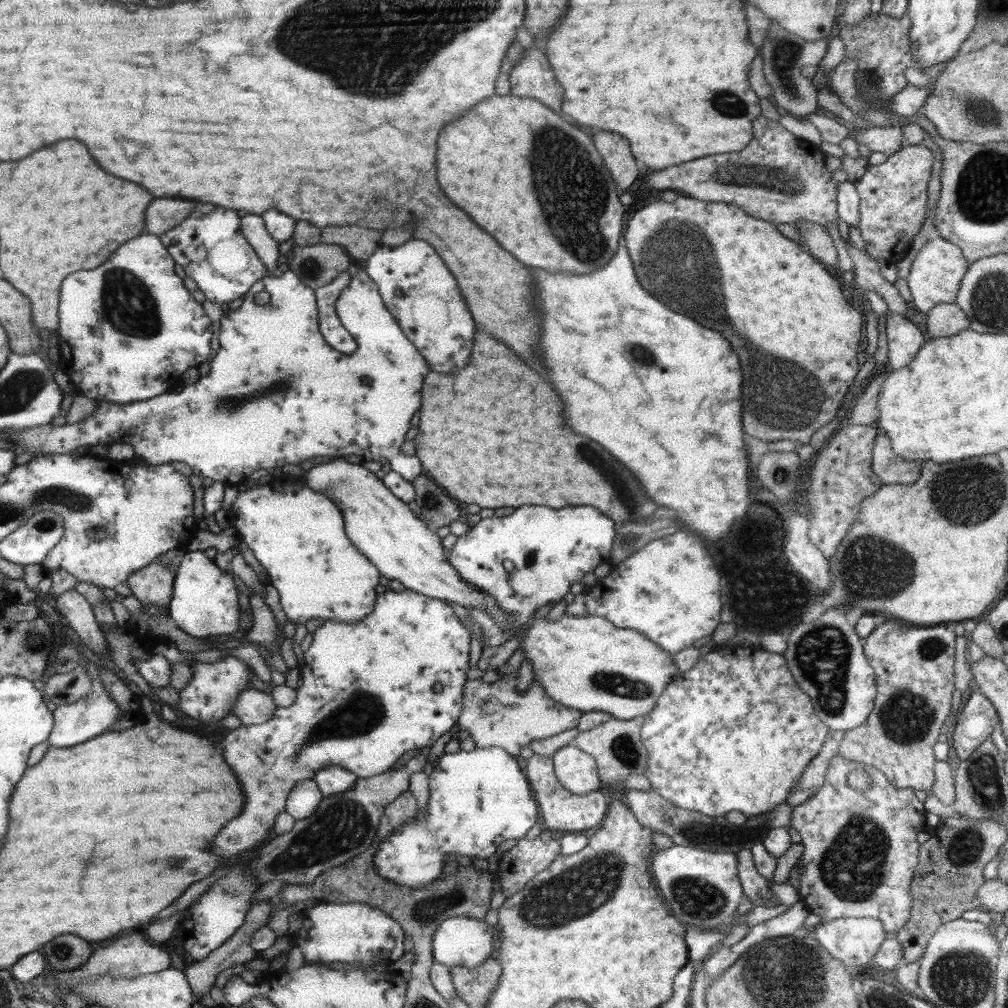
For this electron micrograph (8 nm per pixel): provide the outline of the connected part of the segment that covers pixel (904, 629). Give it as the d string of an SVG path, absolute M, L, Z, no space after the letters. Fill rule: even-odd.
M890 619L864 639L863 651L876 676L876 704L864 724L845 731L840 755L875 766L898 788L931 788L937 761L934 746L952 712L956 637L944 626L926 628Z

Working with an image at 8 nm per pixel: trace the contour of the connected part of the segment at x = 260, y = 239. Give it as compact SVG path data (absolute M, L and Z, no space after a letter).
M252 213L242 214L240 230L267 270L272 272L276 269L281 255L278 250L279 243L270 236L263 218Z

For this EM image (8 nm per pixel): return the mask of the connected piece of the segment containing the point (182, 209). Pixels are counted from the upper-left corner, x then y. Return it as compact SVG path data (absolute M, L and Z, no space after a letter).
M156 198L146 210L146 230L160 236L180 224L194 210L192 202Z

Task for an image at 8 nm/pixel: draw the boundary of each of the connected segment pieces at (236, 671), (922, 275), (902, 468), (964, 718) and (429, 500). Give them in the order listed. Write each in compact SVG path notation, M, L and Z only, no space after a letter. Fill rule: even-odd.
M232 655L222 657L216 663L194 660L189 665L194 674L188 685L179 691L178 710L186 712L194 720L202 720L202 722L210 722L210 724L222 720L226 715L231 714L231 708L237 701L239 692L252 687L250 683L252 669L244 661Z
M935 234L928 237L926 244L918 252L912 263L906 279L913 298L911 306L927 313L937 304L954 303L968 267L969 262L962 250L953 242L948 242L945 238Z
M883 433L876 435L872 453L872 472L884 484L907 484L921 476L921 466L916 462L898 458L892 450L890 439Z
M974 691L966 705L961 706L952 736L952 749L966 760L977 746L990 737L1000 717L994 705L980 692Z
M417 476L411 481L415 488L413 507L431 530L442 526L449 526L452 522L460 520L460 510L450 496L442 492L430 478Z

